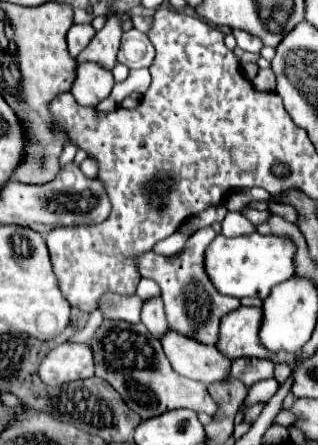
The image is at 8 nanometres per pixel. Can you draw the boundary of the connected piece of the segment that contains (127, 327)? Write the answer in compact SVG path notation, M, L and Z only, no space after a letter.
M104 320L90 344L96 358L96 376L110 382L126 406L140 414L144 420L176 408L190 408L210 416L218 412L218 404L208 394L206 384L176 374L162 350L162 344L144 324Z

